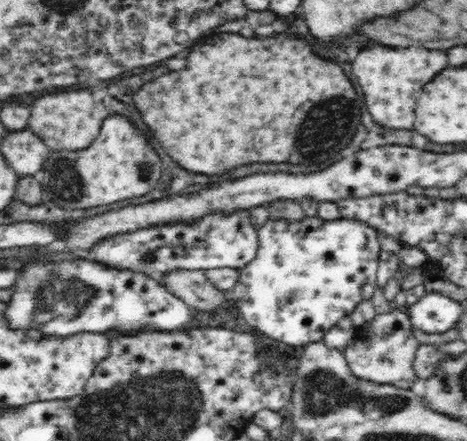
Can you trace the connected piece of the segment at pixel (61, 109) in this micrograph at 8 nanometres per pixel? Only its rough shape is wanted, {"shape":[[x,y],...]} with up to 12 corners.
{"shape":[[89,90],[33,102],[29,130],[53,152],[99,136],[107,108]]}

